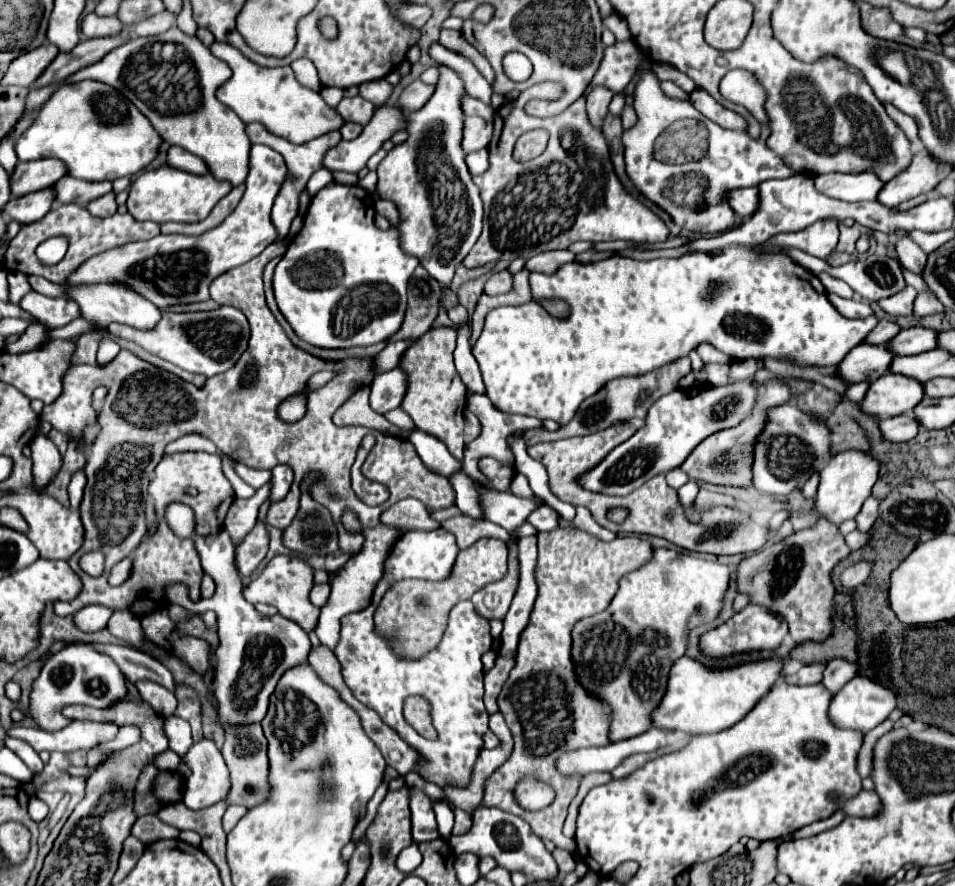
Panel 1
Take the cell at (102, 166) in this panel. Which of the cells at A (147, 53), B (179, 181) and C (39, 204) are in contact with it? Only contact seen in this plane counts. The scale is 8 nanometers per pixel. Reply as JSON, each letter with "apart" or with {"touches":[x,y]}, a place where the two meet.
{"A":{"touches":[120,92]},"B":{"touches":[139,172]},"C":"apart"}

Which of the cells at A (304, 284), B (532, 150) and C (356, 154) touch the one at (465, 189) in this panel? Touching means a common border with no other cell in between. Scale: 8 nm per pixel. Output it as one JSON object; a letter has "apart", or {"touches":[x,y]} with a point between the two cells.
{"A":{"touches":[403,247]},"B":"apart","C":{"touches":[406,122]}}

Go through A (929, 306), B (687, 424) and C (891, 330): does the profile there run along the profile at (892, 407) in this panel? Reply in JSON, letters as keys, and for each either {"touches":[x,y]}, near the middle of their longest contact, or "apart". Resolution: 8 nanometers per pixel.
{"A":"apart","B":"apart","C":"apart"}

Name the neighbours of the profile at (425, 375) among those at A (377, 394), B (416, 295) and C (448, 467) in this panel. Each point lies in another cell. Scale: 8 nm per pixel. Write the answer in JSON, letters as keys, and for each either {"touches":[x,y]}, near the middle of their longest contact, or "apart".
{"A":{"touches":[407,384]},"B":{"touches":[424,333]},"C":{"touches":[442,442]}}

